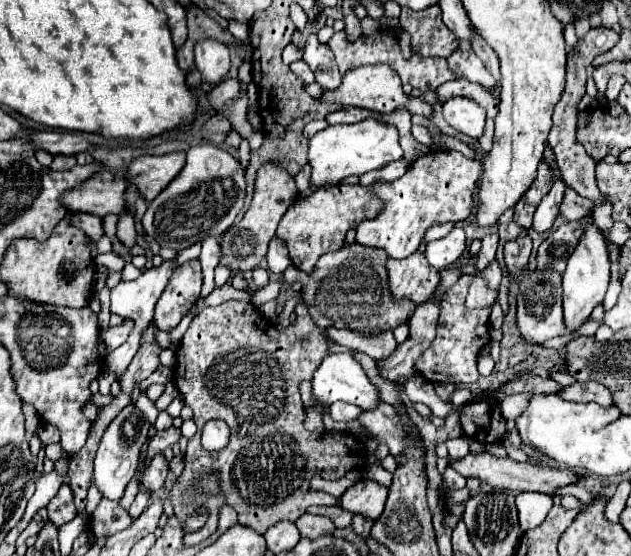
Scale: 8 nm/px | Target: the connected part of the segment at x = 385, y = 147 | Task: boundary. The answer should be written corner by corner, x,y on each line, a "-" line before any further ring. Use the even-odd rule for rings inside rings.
366,118
356,124
328,126
308,140
308,162
312,166
312,186
338,184
346,176
360,176
384,168
386,164
402,158
402,148
398,142
398,130
392,124
380,122
376,118

